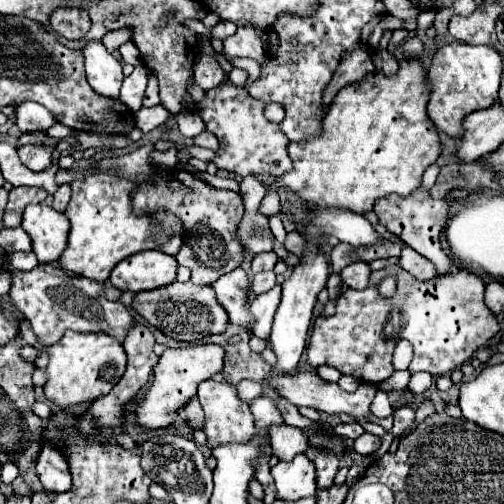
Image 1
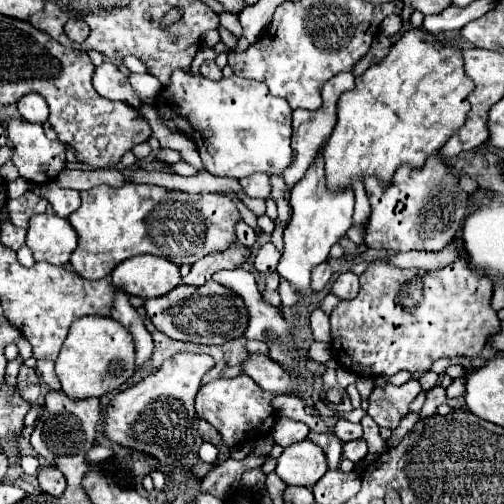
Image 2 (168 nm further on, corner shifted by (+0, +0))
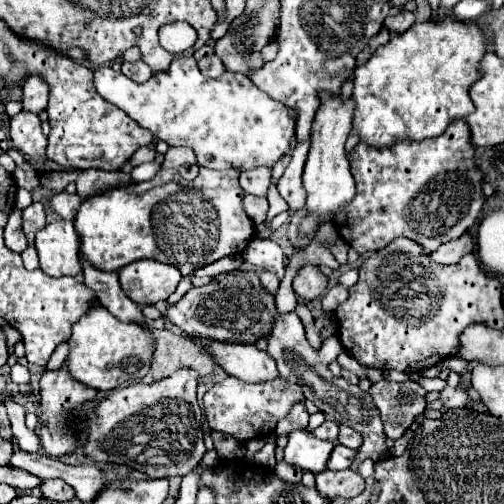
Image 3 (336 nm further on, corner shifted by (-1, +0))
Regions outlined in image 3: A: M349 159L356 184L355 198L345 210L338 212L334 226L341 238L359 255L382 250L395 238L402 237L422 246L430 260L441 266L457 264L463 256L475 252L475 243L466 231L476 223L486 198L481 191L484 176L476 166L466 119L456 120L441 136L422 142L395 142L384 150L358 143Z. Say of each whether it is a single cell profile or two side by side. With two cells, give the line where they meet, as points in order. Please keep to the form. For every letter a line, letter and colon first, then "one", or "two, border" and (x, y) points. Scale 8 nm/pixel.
A: two, border (466, 232), (442, 243), (428, 253)

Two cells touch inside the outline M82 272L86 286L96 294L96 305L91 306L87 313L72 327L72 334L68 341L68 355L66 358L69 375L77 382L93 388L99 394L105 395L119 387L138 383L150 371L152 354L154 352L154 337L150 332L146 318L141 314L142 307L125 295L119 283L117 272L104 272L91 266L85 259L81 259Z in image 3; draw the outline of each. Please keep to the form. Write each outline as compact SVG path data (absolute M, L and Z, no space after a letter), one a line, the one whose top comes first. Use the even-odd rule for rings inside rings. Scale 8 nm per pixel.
M81 259L82 272L86 286L96 294L96 301L100 306L107 308L115 318L128 321L139 326L148 325L146 318L141 314L142 307L125 295L119 283L117 272L104 272L91 266L85 259Z
M97 302L72 327L68 347L66 364L69 375L105 395L119 387L138 383L147 376L154 352L154 337L149 325L143 327L121 321Z

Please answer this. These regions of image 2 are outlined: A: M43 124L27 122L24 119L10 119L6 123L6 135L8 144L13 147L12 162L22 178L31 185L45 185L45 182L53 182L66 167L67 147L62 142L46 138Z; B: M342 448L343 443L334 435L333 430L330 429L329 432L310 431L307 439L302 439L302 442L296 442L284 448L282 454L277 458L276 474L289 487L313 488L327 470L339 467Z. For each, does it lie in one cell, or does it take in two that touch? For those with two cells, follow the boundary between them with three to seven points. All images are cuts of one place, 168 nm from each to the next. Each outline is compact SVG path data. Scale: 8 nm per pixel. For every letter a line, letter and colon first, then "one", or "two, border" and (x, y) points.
A: one
B: two, border (307, 439), (313, 441), (324, 452), (328, 469)

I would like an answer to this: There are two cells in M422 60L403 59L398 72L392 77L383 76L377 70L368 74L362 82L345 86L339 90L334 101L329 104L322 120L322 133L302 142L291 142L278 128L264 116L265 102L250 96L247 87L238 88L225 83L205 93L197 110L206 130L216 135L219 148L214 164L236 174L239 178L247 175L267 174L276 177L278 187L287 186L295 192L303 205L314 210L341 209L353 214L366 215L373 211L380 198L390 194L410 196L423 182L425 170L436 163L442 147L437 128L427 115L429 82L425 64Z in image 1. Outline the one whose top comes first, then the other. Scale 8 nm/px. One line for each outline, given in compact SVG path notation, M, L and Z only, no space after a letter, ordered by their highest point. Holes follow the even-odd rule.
M403 59L398 72L392 77L383 76L377 70L368 74L362 82L345 86L339 90L329 104L322 120L322 133L302 142L289 141L287 151L291 159L291 170L278 177L278 187L287 186L295 192L303 205L314 210L341 209L353 214L366 215L373 211L380 198L390 194L410 196L423 182L425 170L436 163L442 147L437 128L427 115L429 82L422 60Z
M225 83L205 93L197 110L206 130L216 135L219 148L216 151L214 164L218 169L224 169L236 174L239 178L247 175L267 174L280 177L291 170L291 159L287 147L289 140L278 128L264 116L265 102L250 96L247 87L238 88L231 83Z

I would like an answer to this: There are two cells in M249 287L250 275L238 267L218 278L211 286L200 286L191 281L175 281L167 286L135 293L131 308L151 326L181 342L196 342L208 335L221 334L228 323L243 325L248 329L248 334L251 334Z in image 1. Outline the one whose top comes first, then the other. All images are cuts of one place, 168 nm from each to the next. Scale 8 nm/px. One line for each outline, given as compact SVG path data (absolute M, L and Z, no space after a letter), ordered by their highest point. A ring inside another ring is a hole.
M241 267L231 270L211 285L218 305L222 306L226 312L229 323L243 325L248 329L248 334L251 334L252 319L249 312L251 294L249 287L250 275Z
M175 281L167 286L135 293L131 308L166 336L181 342L196 342L208 335L221 334L226 330L229 318L218 305L211 286L200 286L193 282Z

